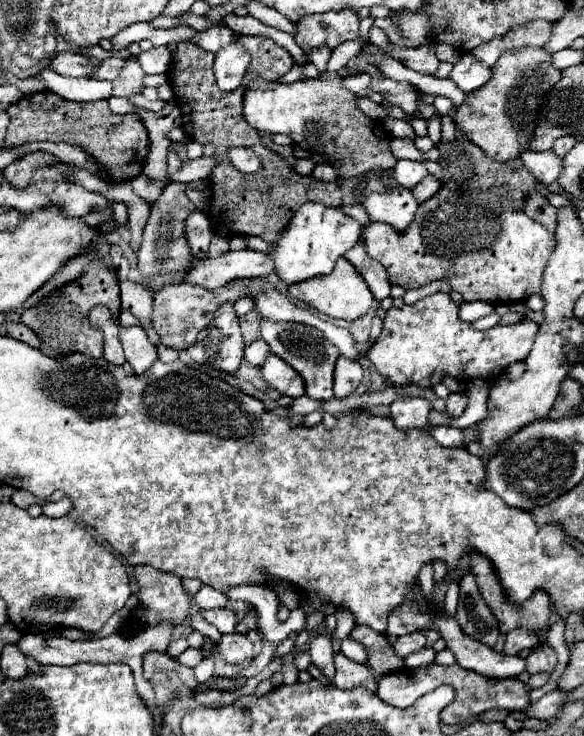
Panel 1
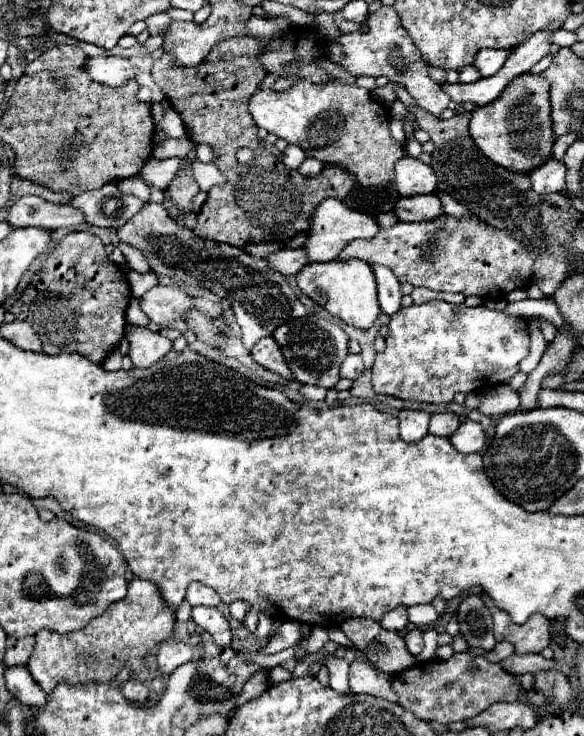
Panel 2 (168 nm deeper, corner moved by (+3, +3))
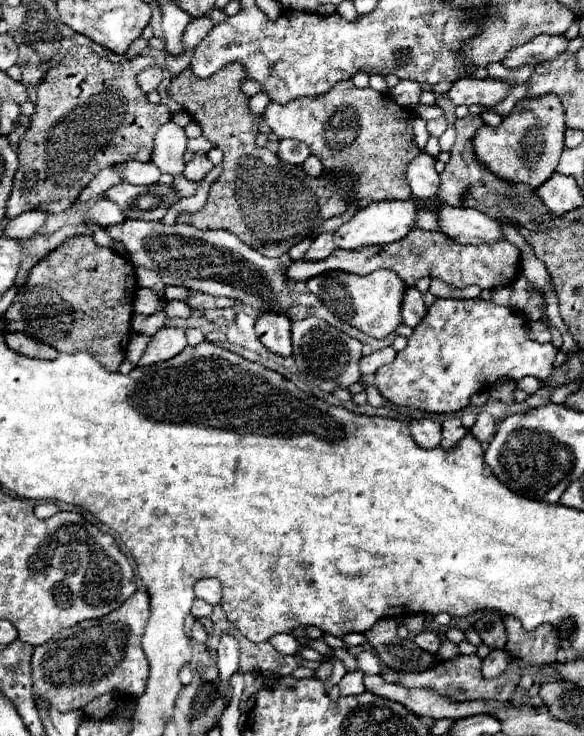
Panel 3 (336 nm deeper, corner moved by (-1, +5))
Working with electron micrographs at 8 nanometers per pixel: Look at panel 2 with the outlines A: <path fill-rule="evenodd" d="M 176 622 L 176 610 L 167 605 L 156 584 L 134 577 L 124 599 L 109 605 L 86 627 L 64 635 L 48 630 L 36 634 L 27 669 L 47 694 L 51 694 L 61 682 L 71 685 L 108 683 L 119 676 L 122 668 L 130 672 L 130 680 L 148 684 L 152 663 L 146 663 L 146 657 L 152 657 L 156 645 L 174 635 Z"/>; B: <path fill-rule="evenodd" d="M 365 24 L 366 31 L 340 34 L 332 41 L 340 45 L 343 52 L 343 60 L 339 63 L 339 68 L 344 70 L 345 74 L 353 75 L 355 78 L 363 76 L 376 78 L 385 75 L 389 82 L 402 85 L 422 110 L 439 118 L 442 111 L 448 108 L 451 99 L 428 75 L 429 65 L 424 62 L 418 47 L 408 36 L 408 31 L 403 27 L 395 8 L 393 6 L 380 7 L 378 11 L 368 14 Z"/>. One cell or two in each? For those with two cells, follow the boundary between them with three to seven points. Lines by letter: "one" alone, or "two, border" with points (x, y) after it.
A: one
B: one

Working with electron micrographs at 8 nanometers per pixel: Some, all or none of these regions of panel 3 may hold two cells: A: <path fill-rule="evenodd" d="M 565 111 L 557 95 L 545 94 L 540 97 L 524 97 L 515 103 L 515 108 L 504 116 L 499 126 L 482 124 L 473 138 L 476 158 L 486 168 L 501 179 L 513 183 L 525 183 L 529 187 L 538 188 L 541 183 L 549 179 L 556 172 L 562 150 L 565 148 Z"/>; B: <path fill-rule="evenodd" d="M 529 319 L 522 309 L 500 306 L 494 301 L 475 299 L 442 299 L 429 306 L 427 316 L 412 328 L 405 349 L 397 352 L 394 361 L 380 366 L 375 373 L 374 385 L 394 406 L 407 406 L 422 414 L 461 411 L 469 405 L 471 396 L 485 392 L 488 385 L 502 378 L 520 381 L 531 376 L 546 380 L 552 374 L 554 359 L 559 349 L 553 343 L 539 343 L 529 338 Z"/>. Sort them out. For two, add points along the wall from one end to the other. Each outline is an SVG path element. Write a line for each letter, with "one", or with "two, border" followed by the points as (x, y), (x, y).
A: one
B: one

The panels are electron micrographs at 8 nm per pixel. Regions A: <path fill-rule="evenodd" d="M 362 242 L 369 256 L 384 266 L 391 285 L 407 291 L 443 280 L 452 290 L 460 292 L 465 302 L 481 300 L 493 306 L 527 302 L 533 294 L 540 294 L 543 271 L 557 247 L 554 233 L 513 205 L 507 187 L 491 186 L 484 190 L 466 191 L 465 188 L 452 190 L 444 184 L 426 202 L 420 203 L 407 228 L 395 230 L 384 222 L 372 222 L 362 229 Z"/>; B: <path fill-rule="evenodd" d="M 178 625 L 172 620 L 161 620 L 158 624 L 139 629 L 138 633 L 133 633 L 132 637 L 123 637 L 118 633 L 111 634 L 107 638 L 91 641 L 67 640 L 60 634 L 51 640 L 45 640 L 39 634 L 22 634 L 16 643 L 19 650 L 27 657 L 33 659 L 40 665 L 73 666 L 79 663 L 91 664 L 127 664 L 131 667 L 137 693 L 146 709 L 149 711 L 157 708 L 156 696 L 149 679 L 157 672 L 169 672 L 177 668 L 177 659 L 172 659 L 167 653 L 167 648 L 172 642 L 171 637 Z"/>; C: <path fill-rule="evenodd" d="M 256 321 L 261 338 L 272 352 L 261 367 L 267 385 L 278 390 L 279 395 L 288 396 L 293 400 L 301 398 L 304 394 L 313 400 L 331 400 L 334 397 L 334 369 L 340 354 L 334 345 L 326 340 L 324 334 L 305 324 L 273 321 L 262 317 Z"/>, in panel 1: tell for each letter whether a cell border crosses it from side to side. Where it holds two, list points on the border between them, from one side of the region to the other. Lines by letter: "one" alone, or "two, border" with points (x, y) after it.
A: one
B: two, border (165, 653), (150, 650), (142, 657), (143, 675), (148, 680)
C: two, border (272, 352), (290, 365), (302, 378), (306, 393)

